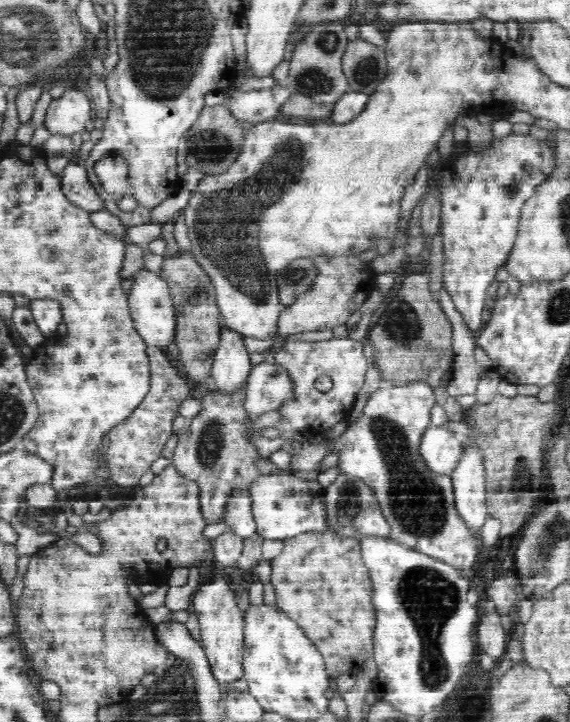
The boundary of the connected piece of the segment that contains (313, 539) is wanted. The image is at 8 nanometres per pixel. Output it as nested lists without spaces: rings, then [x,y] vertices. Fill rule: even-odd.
[[[308,530],[283,539],[283,550],[272,563],[271,583],[275,586],[276,605],[292,617],[306,633],[322,656],[328,677],[343,673],[357,674],[361,665],[373,657],[372,636],[375,630],[376,613],[370,600],[369,570],[362,562],[361,545],[356,539],[342,538],[332,531]]]

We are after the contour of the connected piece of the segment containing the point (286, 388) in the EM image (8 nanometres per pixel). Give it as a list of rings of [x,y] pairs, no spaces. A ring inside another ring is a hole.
[[[271,360],[263,361],[251,367],[250,374],[247,376],[247,391],[245,407],[250,414],[260,414],[270,410],[277,410],[288,401],[293,401],[295,390],[290,371],[283,361]]]

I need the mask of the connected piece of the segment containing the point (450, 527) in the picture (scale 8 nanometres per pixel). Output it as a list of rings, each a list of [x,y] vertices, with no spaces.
[[[424,383],[382,385],[368,396],[362,414],[354,422],[348,422],[344,434],[340,434],[338,438],[326,437],[318,445],[324,447],[326,454],[338,455],[336,466],[339,475],[360,479],[360,482],[372,489],[376,502],[390,525],[391,541],[408,548],[416,548],[417,551],[459,568],[472,568],[480,554],[484,554],[483,540],[476,538],[476,531],[480,531],[490,516],[484,451],[479,447],[477,439],[468,438],[451,475],[432,470],[421,455],[420,445],[431,426],[430,410],[434,404],[434,391]]]

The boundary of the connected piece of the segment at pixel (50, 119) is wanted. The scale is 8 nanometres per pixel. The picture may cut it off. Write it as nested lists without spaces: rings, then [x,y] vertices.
[[[72,87],[56,100],[47,110],[44,124],[53,133],[65,133],[72,136],[84,129],[84,124],[92,119],[91,100],[84,91]]]

